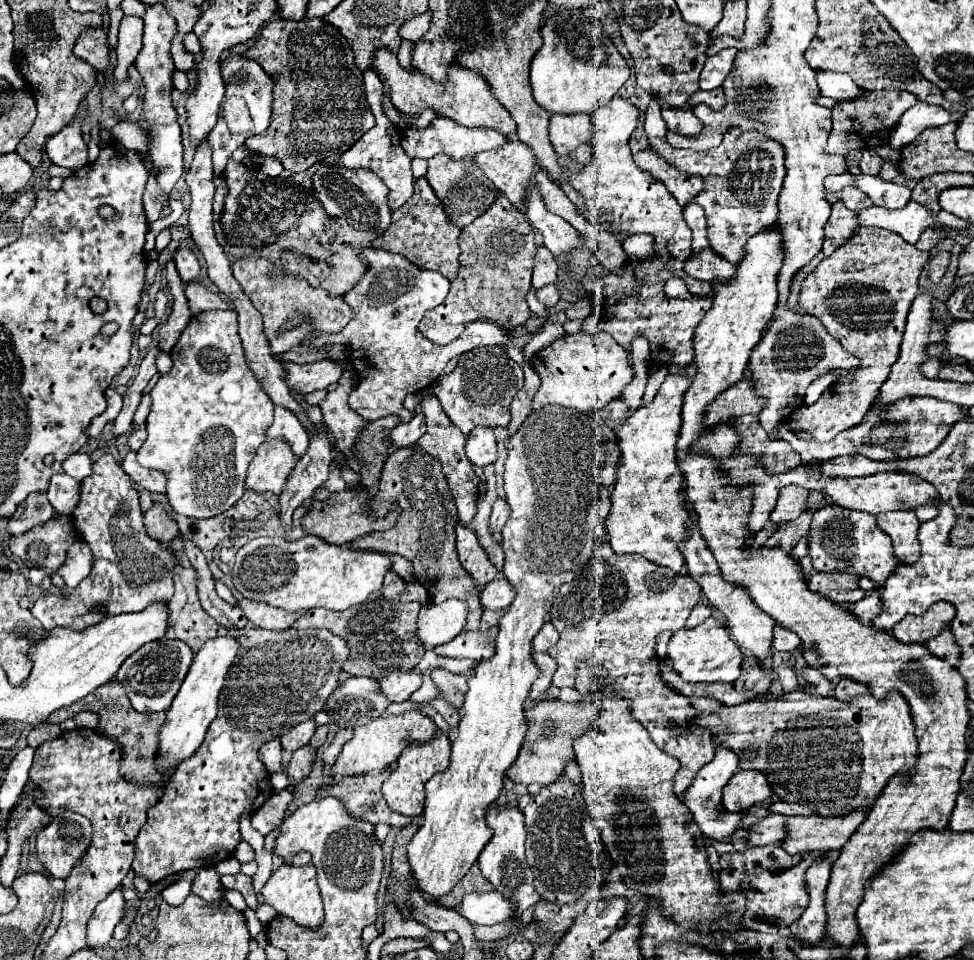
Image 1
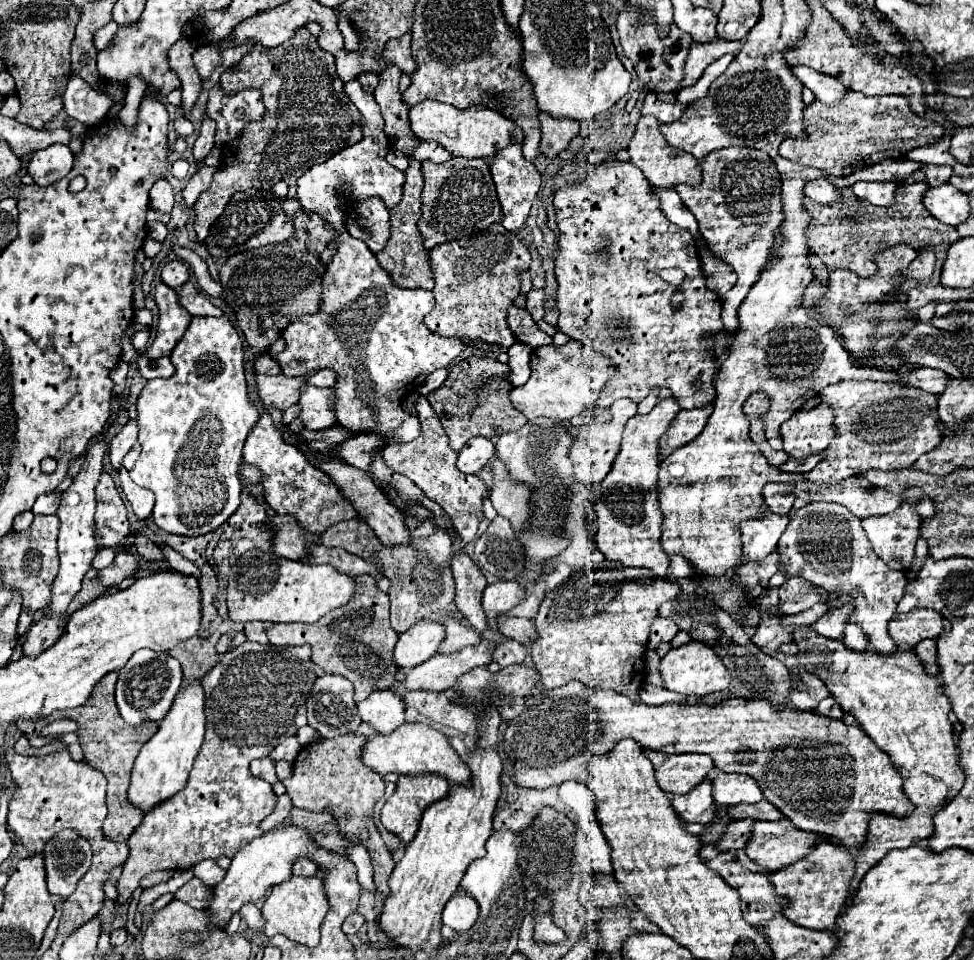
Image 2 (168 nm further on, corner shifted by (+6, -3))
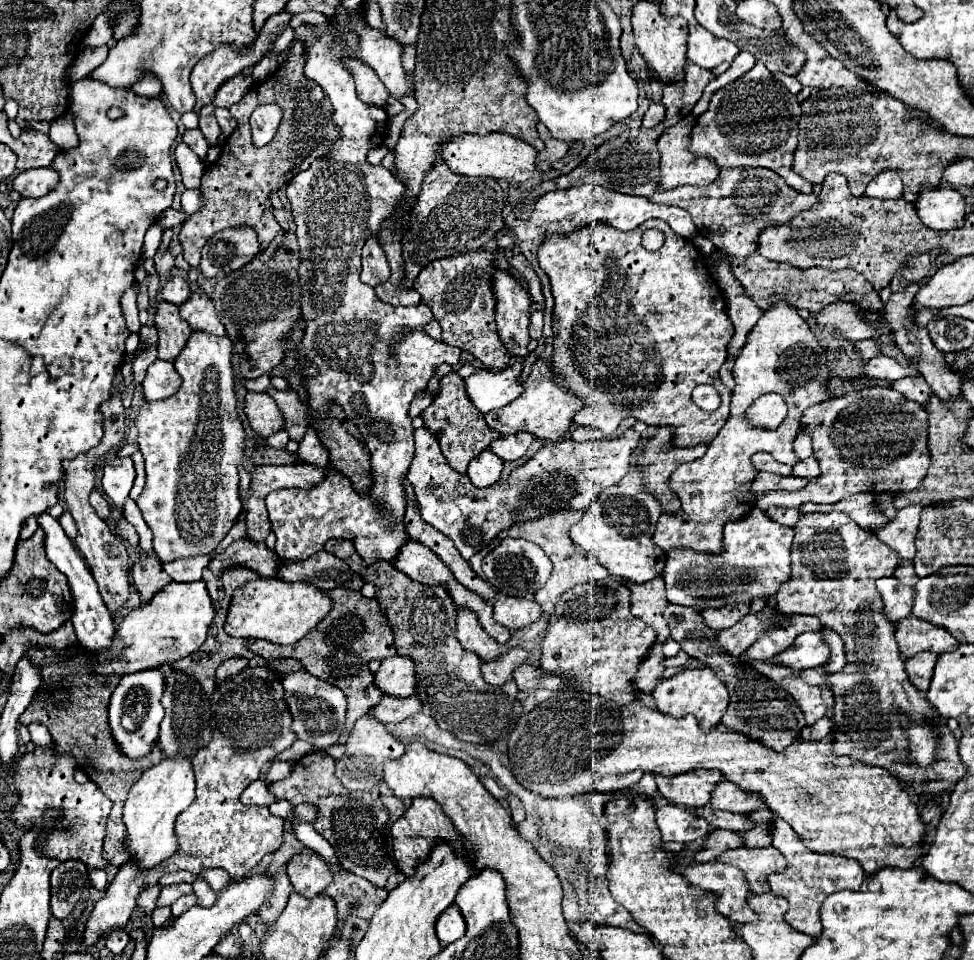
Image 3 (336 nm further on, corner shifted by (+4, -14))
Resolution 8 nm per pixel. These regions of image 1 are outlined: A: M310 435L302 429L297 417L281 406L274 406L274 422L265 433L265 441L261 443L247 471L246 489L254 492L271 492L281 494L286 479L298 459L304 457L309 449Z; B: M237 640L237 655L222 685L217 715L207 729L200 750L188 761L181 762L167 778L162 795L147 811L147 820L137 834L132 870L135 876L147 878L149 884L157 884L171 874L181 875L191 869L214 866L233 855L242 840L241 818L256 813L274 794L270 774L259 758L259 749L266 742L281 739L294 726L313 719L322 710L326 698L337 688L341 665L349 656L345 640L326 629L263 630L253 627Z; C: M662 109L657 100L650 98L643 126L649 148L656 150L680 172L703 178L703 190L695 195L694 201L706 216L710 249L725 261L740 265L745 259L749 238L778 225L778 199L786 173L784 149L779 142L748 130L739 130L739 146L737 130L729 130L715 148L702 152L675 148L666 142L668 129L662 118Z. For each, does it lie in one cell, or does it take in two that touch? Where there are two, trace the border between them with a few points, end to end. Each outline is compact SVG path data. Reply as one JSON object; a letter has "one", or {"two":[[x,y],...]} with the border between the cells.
{"A":{"two":[[265,441],[283,441],[288,446],[289,451],[298,458]]},"B":"one","C":"one"}

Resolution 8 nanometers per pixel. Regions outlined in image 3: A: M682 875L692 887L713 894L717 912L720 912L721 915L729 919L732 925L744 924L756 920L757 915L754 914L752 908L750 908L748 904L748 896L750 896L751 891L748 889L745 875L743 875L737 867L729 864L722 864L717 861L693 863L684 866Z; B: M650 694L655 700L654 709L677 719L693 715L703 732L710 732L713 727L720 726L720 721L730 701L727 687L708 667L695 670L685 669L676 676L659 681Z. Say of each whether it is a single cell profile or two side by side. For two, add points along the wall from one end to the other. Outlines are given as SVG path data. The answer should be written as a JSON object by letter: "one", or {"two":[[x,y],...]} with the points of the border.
{"A":"one","B":"one"}

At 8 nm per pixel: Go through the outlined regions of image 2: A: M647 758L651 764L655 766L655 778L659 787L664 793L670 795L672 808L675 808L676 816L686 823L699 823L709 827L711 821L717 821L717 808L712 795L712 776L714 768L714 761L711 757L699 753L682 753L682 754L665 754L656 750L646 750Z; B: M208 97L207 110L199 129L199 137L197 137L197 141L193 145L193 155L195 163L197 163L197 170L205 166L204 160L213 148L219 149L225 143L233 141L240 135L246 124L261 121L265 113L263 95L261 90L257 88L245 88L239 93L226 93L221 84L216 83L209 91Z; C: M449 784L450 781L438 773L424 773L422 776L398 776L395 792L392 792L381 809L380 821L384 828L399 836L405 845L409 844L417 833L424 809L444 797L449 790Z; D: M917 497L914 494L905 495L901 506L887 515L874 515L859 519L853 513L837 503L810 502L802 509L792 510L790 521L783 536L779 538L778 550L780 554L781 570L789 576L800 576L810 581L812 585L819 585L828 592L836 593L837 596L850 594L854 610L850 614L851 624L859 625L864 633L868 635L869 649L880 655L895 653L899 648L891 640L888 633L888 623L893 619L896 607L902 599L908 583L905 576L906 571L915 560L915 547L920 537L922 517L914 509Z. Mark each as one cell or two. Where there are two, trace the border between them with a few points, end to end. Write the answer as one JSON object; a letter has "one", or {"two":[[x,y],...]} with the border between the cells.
{"A":{"two":[[710,775],[698,782],[689,791],[672,793],[670,795]]},"B":{"two":[[205,114],[215,124],[213,142],[215,146]]},"C":"one","D":{"two":[[862,520],[861,526],[871,547],[893,569],[901,570],[904,573]]}}

